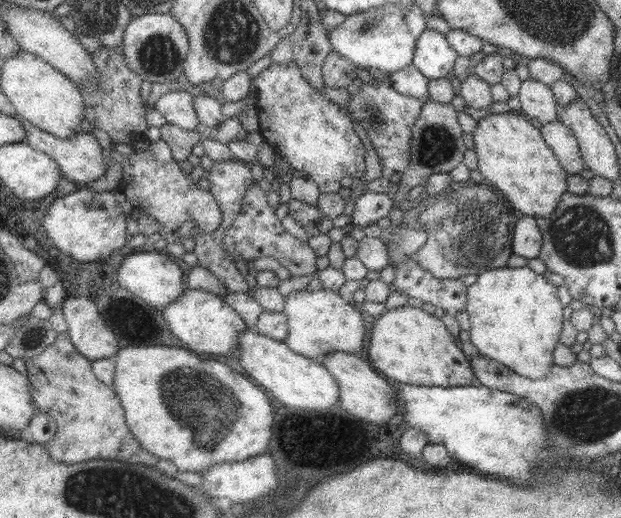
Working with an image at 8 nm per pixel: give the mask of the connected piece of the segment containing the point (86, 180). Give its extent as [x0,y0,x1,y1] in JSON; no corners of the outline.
[20,120,109,186]

